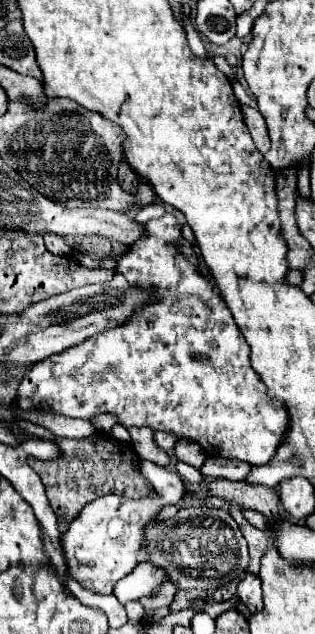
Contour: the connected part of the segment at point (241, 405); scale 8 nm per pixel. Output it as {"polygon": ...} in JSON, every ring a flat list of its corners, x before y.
{"polygon":[[169,213,145,225,145,237,129,247,129,253,119,261,117,271,121,271,133,287,141,287,155,299,141,305,125,323,105,329,79,345,31,365,17,389,17,409,21,413,35,409,49,413,59,411,67,417,85,421,95,415,111,413,119,415,119,424,125,428,136,426,165,431,179,439,199,443,209,455,217,453,249,465,265,465,285,441,289,413,279,399,267,395,263,381,251,367,249,345,245,337,241,337,241,329,237,329,225,301,221,301,213,285,201,275,201,269,177,251,175,241,179,237,181,227]]}

